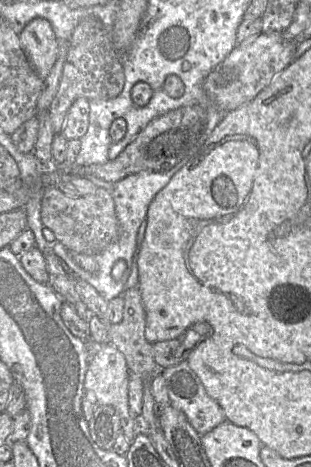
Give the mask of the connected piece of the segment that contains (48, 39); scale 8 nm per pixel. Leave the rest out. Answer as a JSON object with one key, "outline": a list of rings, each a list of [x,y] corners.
{"outline":[[[34,18],[19,34],[23,49],[35,73],[45,79],[57,58],[58,39],[52,26],[44,18]]]}

